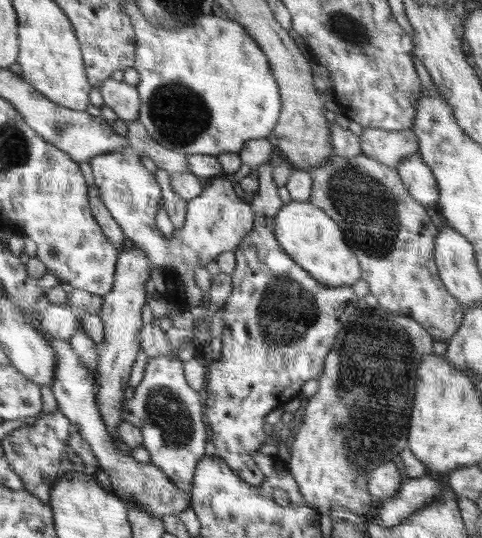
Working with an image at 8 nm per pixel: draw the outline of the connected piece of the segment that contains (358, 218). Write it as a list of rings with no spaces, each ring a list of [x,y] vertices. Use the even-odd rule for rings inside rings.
[[[364,153],[350,158],[332,154],[322,165],[310,169],[309,173],[313,181],[309,202],[321,208],[332,220],[334,220],[334,222],[336,222],[336,224],[338,224],[340,230],[342,230],[342,240],[345,240],[346,246],[354,252],[358,259],[362,272],[361,278],[368,283],[369,294],[374,295],[378,299],[379,306],[392,313],[413,318],[418,324],[422,325],[424,330],[429,332],[430,337],[434,341],[450,341],[450,338],[452,338],[461,325],[466,308],[462,307],[462,305],[458,303],[458,299],[446,290],[444,283],[439,277],[439,270],[434,260],[434,239],[436,239],[436,235],[438,235],[438,229],[434,223],[430,221],[430,216],[426,213],[427,207],[413,200],[412,196],[407,192],[407,189],[402,185],[402,180],[400,180],[400,176],[398,176],[397,169],[386,166],[386,164],[378,162],[374,157],[368,157]]]

